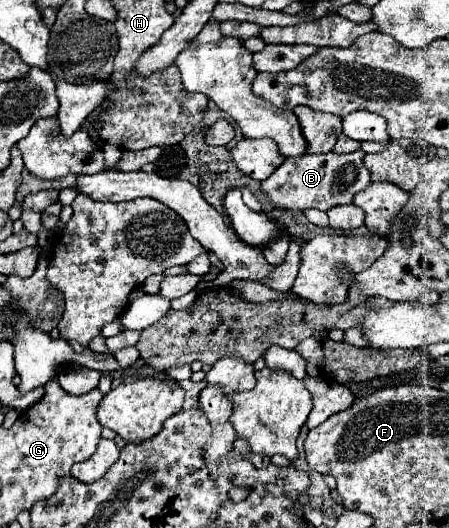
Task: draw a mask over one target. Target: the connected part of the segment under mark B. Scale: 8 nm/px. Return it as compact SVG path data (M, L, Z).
M356 150L350 154L318 154L318 156L302 156L296 160L284 160L264 182L262 190L268 192L268 198L274 206L288 210L306 210L318 208L328 210L338 204L350 204L354 194L364 190L370 184L370 176L364 176L364 150Z

